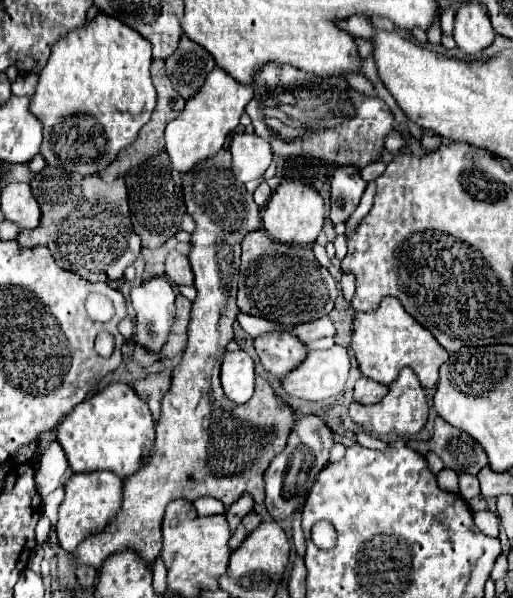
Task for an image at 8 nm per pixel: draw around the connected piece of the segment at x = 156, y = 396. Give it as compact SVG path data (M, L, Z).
M170 372L144 376L134 382L134 390L148 404L148 408L154 416L154 422L158 422L158 418L160 418L160 402L168 390L168 384L170 384Z

